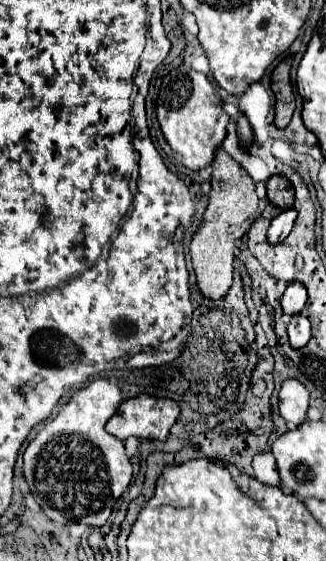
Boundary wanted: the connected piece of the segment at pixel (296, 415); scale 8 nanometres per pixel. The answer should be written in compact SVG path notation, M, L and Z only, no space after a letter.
M286 379L280 389L280 415L290 425L302 425L306 421L306 411L310 403L308 389L294 379Z

